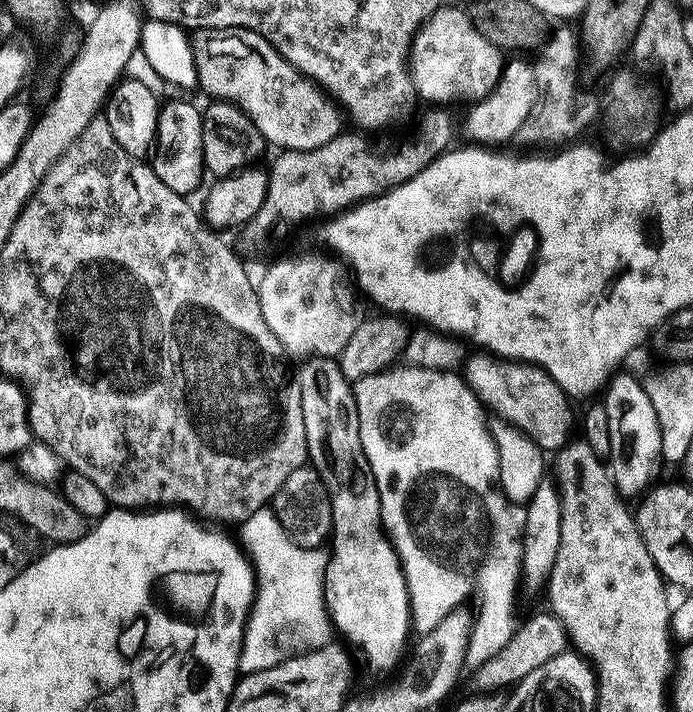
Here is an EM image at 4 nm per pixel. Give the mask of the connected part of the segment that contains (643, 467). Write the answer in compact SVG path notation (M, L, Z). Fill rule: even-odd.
M619 372L608 380L603 393L605 396L602 396L610 434L610 452L606 460L610 465L612 482L621 497L639 497L653 483L652 475L656 472L656 463L661 463L662 460L661 420L651 405L647 387L641 382L639 384L630 373Z

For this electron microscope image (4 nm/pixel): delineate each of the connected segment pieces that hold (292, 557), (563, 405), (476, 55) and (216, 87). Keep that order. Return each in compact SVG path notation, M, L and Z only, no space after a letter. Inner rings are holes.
M269 505L260 507L250 518L241 521L238 531L241 536L239 539L253 563L257 587L244 637L248 640L248 648L262 650L266 644L262 630L280 630L280 622L288 622L287 629L293 633L307 625L302 616L314 622L318 614L325 611L324 574L330 554L324 548L304 549L293 543L282 530L281 523Z
M484 354L476 355L480 356L472 356L468 360L466 383L477 401L493 412L493 417L524 432L545 453L555 454L569 443L573 435L572 408L568 405L571 403L547 373L516 364L504 365Z
M441 6L412 39L406 57L412 91L417 97L432 100L428 102L436 106L451 105L451 100L483 100L500 80L506 63L505 57L500 56L503 56L501 49L486 42L486 38L482 38L482 34L478 34L478 30L468 23L468 13L463 7Z
M212 30L197 36L200 37L195 37L194 51L198 88L212 100L225 100L238 106L238 110L242 110L250 118L250 122L258 126L258 130L271 147L273 144L276 150L310 152L326 146L345 131L346 116L340 104L319 84L309 80L293 64L283 60L278 50L274 50L274 46L266 42L266 38L256 35L255 32L241 34L236 30Z

